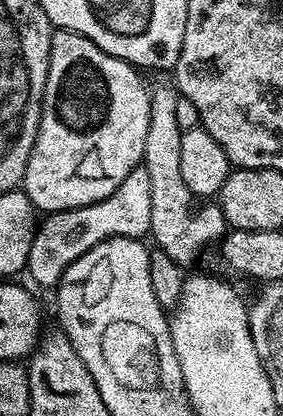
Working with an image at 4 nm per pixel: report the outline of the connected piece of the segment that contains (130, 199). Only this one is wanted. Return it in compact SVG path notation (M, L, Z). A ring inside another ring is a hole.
M137 166L101 201L97 201L88 207L78 207L68 211L52 211L42 216L41 222L35 228L35 236L32 241L32 248L29 249L26 274L31 274L31 279L39 287L58 288L61 277L77 257L89 253L93 245L97 245L106 239L113 237L129 237L130 239L142 240L151 230L151 218L153 217L153 197L149 193L149 173L143 166Z

